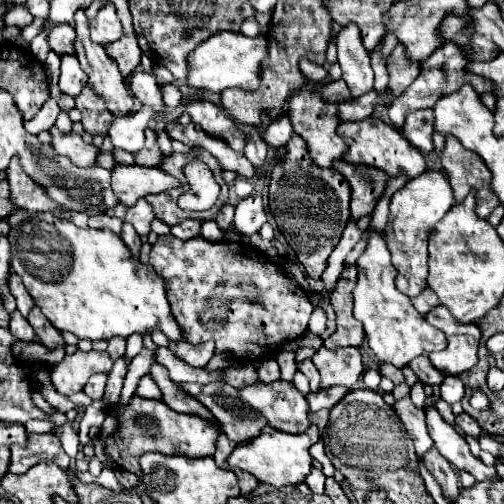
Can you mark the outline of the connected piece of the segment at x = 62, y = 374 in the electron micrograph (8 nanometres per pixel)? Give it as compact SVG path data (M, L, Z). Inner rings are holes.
M75 352L73 356L65 356L61 362L49 366L51 382L59 394L81 392L87 384L89 376L95 372L109 372L113 360L107 352Z

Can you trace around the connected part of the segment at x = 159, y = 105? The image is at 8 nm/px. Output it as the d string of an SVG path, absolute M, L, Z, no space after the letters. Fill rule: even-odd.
M135 72L133 82L129 82L129 90L139 102L151 106L159 114L165 114L165 102L163 102L161 86L157 84L157 78L153 74Z

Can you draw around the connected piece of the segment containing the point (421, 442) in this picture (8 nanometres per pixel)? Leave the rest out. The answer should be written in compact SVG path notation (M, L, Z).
M411 398L405 400L397 400L395 404L395 412L399 414L401 422L407 428L407 434L413 438L415 442L415 452L419 458L423 458L431 448L433 448L433 440L427 432L427 424L425 424L425 412L421 408L417 408Z

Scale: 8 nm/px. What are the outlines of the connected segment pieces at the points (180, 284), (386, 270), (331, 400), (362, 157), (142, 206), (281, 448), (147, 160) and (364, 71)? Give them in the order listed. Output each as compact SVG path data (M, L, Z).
M173 234L159 236L151 248L149 262L169 284L169 302L175 320L185 332L185 340L191 344L201 344L215 340L217 352L231 352L243 358L261 358L273 352L279 344L299 338L309 330L309 318L313 304L305 298L303 288L293 282L285 272L281 272L275 262L261 258L255 250L241 250L237 242L209 242L201 236L179 240Z
M373 232L365 252L357 260L359 276L353 290L355 298L355 318L363 324L367 344L373 352L373 356L381 364L393 364L397 368L409 366L409 362L421 354L429 354L435 350L445 350L447 340L445 334L433 326L413 308L409 296L397 292L395 288L395 276L397 270L391 264L389 248L385 244L383 234Z
M333 386L333 388L325 388L325 390L319 390L319 392L311 392L307 394L307 402L309 402L309 408L311 412L317 412L317 410L331 410L345 394L349 392L349 388L341 388L341 386Z
M375 116L359 122L341 122L337 134L347 144L343 160L349 164L369 164L373 168L389 172L389 176L405 174L409 178L417 178L421 176L421 172L425 172L425 156L417 148L413 148L413 144L409 144L409 140L405 140L405 136L397 128L385 124Z
M139 200L131 208L117 204L117 208L109 212L109 216L115 216L123 222L129 222L139 232L139 236L147 236L151 230L149 226L151 226L151 220L155 218L155 212L153 212L153 208L149 208L149 204L145 200Z
M265 426L257 440L237 446L227 462L229 462L229 466L237 466L241 470L247 470L259 482L271 484L275 488L289 486L289 484L301 484L301 482L305 482L305 478L313 466L313 458L309 456L309 448L319 438L321 438L321 432L317 426L311 426L309 432L303 432L303 434L287 434L287 432Z
M147 128L145 138L147 138L145 148L143 148L141 152L137 152L137 154L135 154L135 160L137 160L137 164L139 164L139 166L157 168L157 166L161 166L163 156L165 156L165 154L159 150L159 146L157 146L157 132L153 132L151 128Z
M347 24L337 34L337 62L341 66L341 78L345 80L351 98L359 98L373 90L371 58L361 42L361 32L355 24Z

